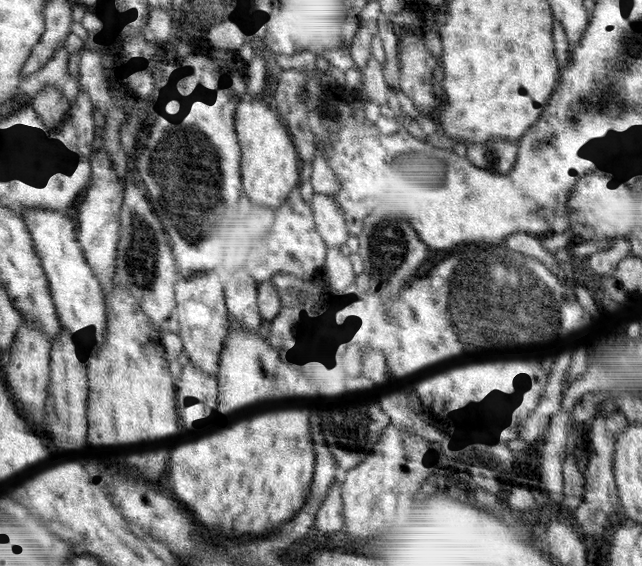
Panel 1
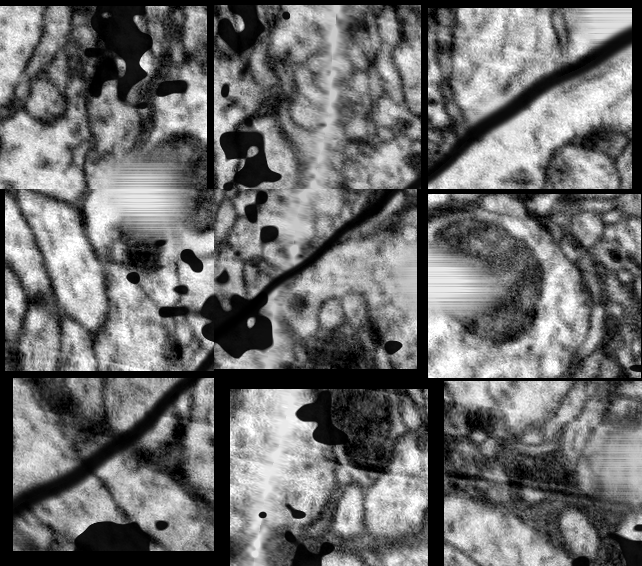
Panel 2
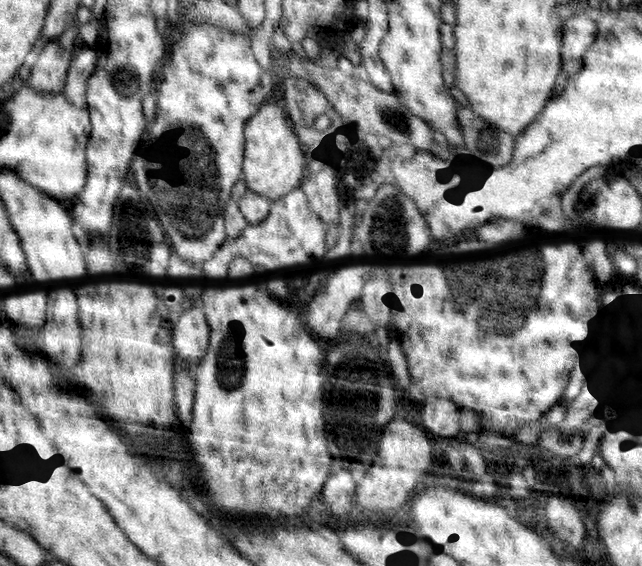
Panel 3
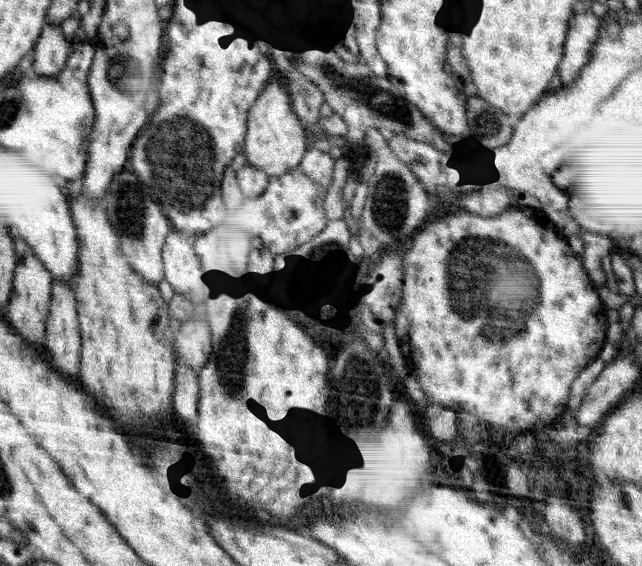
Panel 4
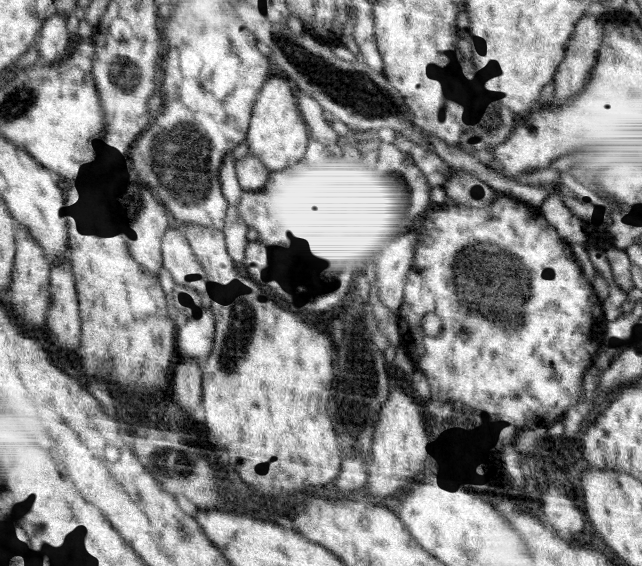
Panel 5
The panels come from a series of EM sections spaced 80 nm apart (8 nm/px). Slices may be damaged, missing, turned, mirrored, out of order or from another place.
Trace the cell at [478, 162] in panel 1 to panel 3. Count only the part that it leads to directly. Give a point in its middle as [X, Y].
[491, 147]

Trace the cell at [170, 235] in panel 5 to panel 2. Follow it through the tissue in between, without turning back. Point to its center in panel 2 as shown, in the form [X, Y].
[201, 280]

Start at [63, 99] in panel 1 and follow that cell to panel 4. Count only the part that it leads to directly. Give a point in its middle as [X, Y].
[51, 54]

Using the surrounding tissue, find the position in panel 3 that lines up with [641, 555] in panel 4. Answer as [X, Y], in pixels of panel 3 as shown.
[640, 546]

